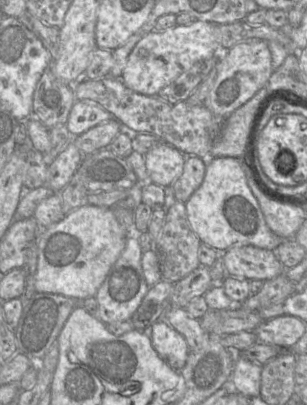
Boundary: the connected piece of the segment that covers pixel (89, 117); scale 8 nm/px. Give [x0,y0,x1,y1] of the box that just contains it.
[65,101,112,136]

